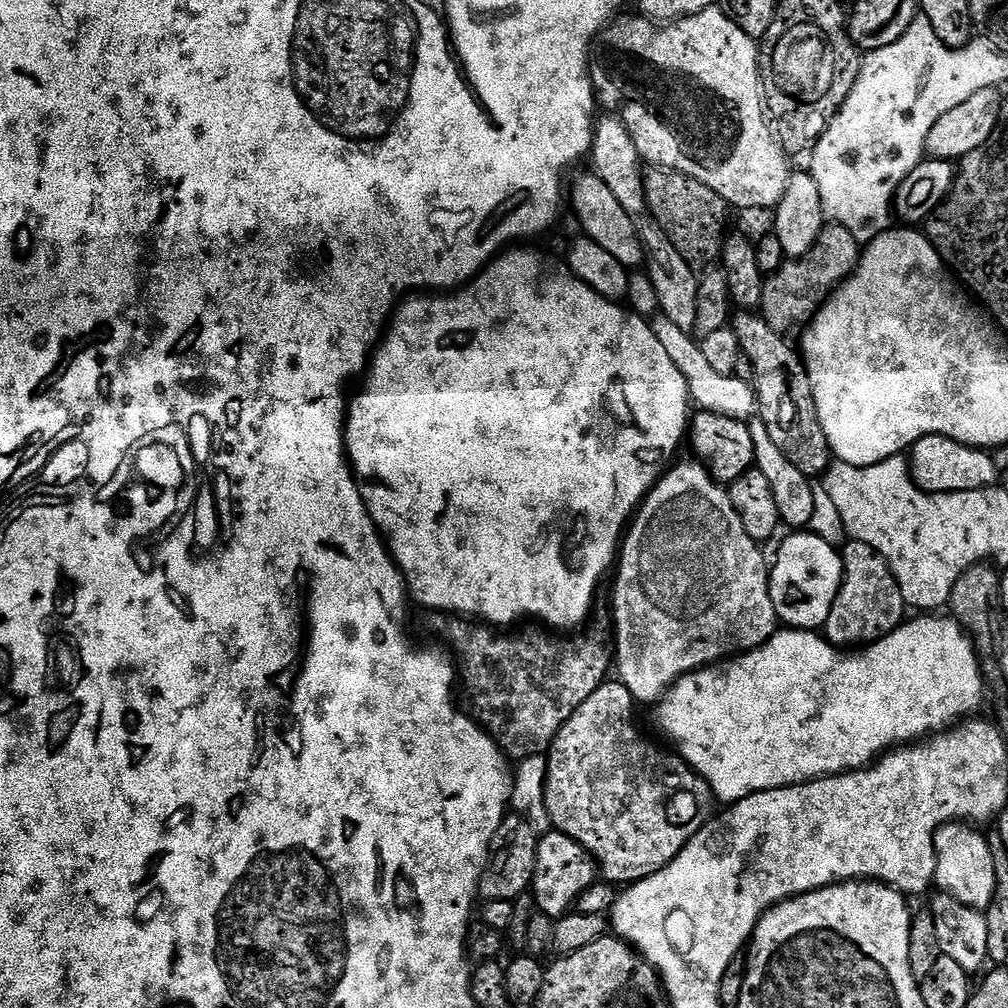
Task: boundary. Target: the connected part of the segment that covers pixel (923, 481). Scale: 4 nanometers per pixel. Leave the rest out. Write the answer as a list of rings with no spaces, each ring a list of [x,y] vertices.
[[[926,435],[912,445],[908,454],[909,477],[922,492],[958,493],[993,487],[998,480],[996,468],[987,451],[969,448],[944,436]]]

